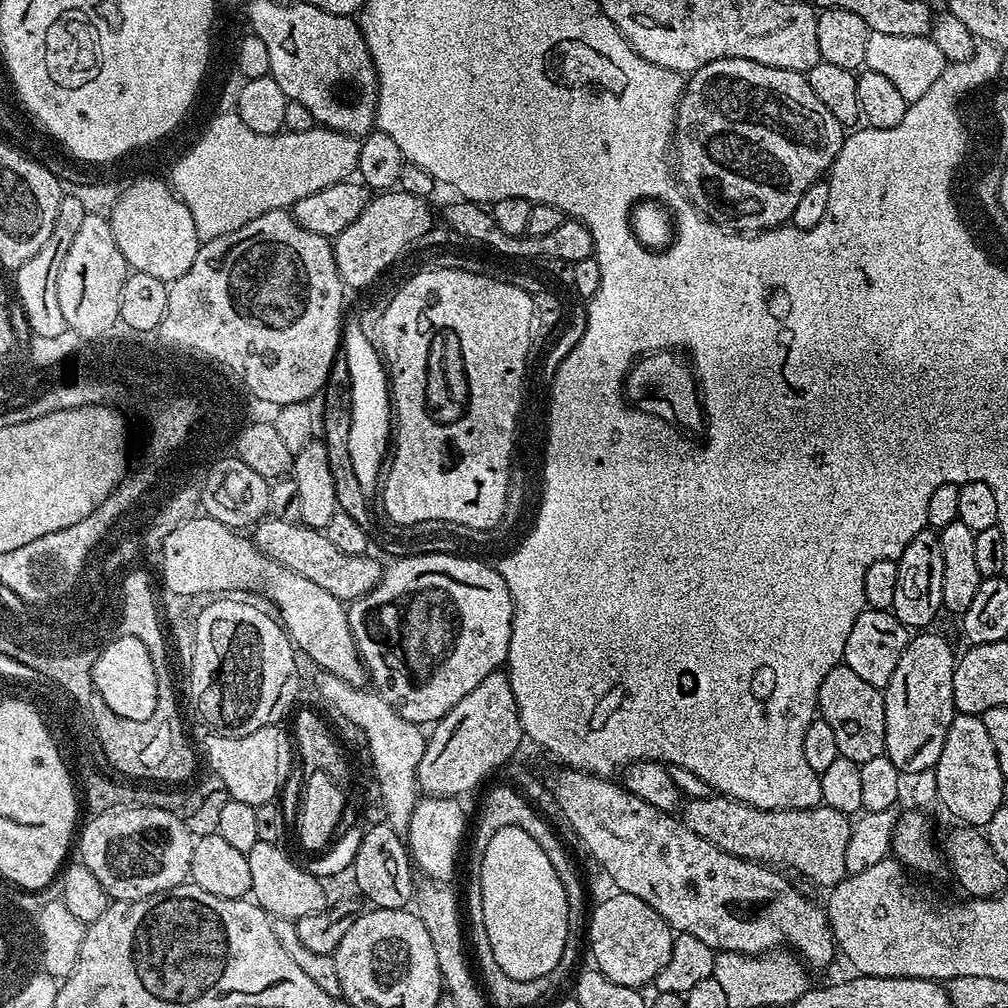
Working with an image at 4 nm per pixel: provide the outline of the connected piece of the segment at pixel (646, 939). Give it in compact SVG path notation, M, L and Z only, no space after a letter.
M618 890L614 895L598 903L593 912L591 909L586 938L588 943L590 942L590 950L596 962L595 969L610 979L610 982L638 990L646 983L649 985L655 979L658 970L670 958L674 930L653 907L646 905L646 902Z

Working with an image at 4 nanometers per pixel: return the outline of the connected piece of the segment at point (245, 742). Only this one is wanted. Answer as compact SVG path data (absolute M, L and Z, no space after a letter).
M280 724L262 726L254 734L222 736L208 734L204 740L204 756L208 759L208 772L226 782L229 797L247 804L261 804L277 799L280 787L288 780L294 764L294 744L283 732Z

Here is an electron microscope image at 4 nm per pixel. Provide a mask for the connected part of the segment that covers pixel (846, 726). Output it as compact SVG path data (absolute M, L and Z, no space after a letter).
M839 663L822 678L822 686L818 686L816 699L819 719L830 722L834 729L834 739L838 742L841 756L850 758L855 764L870 762L870 758L884 755L886 742L886 710L884 709L883 691L863 678L858 678L854 670L844 663Z

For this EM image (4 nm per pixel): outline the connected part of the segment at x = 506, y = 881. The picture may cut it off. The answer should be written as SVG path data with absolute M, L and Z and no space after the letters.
M506 826L500 828L494 838L486 842L479 853L480 897L482 898L482 918L486 926L486 938L490 950L494 950L494 962L510 974L510 978L533 980L543 976L552 976L559 969L562 950L566 946L568 933L568 899L566 890L550 866L550 858L542 851L542 846L526 830Z

